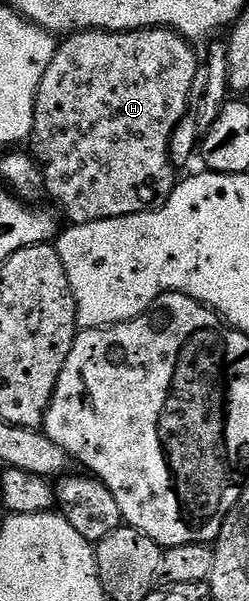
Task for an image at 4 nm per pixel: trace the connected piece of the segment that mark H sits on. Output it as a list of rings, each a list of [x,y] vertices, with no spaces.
[[[142,28],[136,32],[72,32],[67,40],[56,47],[53,62],[49,62],[49,70],[45,70],[45,78],[41,78],[41,86],[37,90],[37,102],[33,114],[33,130],[29,141],[29,152],[40,172],[43,174],[46,195],[52,196],[63,207],[71,224],[88,224],[105,218],[121,218],[129,214],[152,212],[155,208],[163,207],[165,201],[171,197],[171,191],[177,183],[176,165],[171,162],[169,146],[177,126],[188,115],[187,107],[192,107],[193,78],[201,70],[201,60],[195,57],[191,49],[192,41],[188,37],[180,36],[174,28]]]

